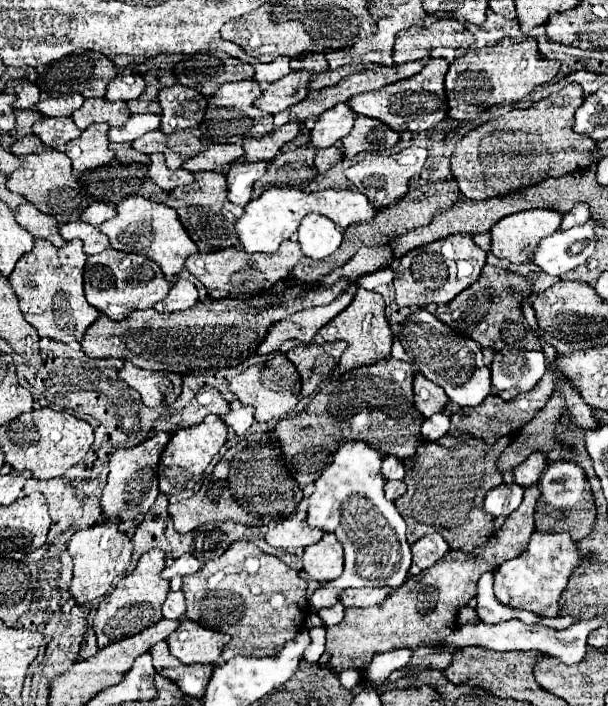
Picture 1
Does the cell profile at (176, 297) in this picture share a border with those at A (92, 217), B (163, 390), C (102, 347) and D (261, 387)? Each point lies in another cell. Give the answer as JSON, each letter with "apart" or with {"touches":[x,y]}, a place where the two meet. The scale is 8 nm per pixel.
{"A":"apart","B":"apart","C":{"touches":[176,310]},"D":"apart"}

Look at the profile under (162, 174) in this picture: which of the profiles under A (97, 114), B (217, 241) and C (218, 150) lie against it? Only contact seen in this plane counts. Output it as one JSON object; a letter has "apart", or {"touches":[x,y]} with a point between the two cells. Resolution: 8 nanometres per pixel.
{"A":"apart","B":{"touches":[186,184]},"C":{"touches":[187,169]}}

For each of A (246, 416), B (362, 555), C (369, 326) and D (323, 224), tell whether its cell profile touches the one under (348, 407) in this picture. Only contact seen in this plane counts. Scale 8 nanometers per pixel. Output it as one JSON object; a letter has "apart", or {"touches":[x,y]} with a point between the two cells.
{"A":"apart","B":{"touches":[349,439]},"C":{"touches":[367,363]},"D":"apart"}

